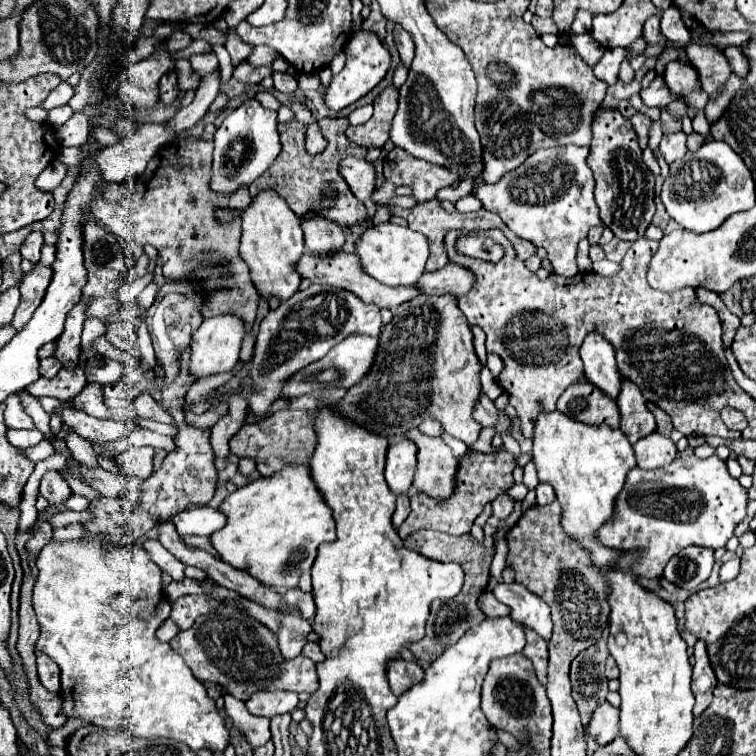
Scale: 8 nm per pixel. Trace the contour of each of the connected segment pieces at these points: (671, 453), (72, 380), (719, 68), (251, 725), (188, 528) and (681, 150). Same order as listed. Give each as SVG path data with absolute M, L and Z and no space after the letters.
M651 432L649 436L639 438L633 444L633 450L635 450L637 466L643 470L665 466L665 464L673 462L677 456L677 448L675 448L673 440L661 436L659 432Z
M61 368L55 378L39 378L31 384L33 396L53 396L61 402L73 400L83 388L87 380L81 368Z
M691 44L687 56L695 64L699 78L701 78L701 84L703 84L703 90L707 94L721 88L721 84L725 84L725 80L731 74L731 68L727 64L723 50L719 50L715 46L695 46L695 44Z
M225 694L223 698L225 698L225 710L227 710L229 718L243 732L243 736L247 738L247 742L251 746L259 748L261 744L271 740L271 730L269 730L269 720L267 718L249 714L245 704L241 700L229 696L229 694Z
M197 506L197 508L177 512L171 518L171 522L175 524L175 530L179 532L179 536L187 536L187 534L211 536L213 532L225 526L225 518L221 516L221 512L209 506Z
M673 132L673 134L665 134L663 140L661 140L661 152L665 156L667 162L673 162L673 160L679 160L681 156L685 156L687 152L687 136L683 132Z

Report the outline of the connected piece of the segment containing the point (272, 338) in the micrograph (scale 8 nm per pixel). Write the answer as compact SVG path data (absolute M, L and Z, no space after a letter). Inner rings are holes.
M311 284L307 290L293 294L261 322L257 334L259 346L255 344L249 368L249 376L253 380L253 394L249 398L251 414L255 418L265 418L271 404L283 398L283 386L293 374L311 362L321 360L335 344L351 334L377 336L379 322L381 314L375 304L365 304L361 298L341 288L321 288L321 284ZM321 310L327 310L327 314L319 316Z

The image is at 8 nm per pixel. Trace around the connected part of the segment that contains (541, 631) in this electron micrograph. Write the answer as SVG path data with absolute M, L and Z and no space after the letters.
M497 584L493 590L495 598L511 608L511 618L525 626L535 630L545 642L551 640L553 624L549 616L549 606L545 606L543 600L537 600L527 588L521 588L521 584Z

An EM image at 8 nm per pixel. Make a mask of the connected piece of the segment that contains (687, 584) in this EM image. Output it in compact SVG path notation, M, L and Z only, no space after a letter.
M691 546L683 548L677 556L673 556L667 562L663 578L685 592L695 592L697 586L709 578L711 568L713 568L713 550Z

